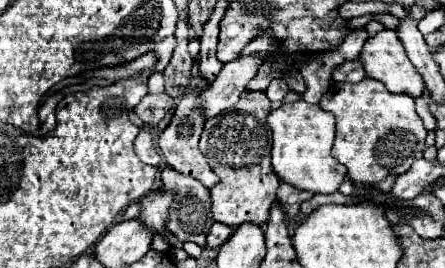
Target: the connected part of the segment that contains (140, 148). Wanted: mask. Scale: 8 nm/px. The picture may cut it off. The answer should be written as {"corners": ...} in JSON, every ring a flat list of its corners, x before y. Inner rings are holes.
{"corners":[[141,130,139,136,135,138,135,152,145,164,159,166,159,162,161,162,161,156,159,156,155,144,153,144,153,138,151,138,149,130]]}

